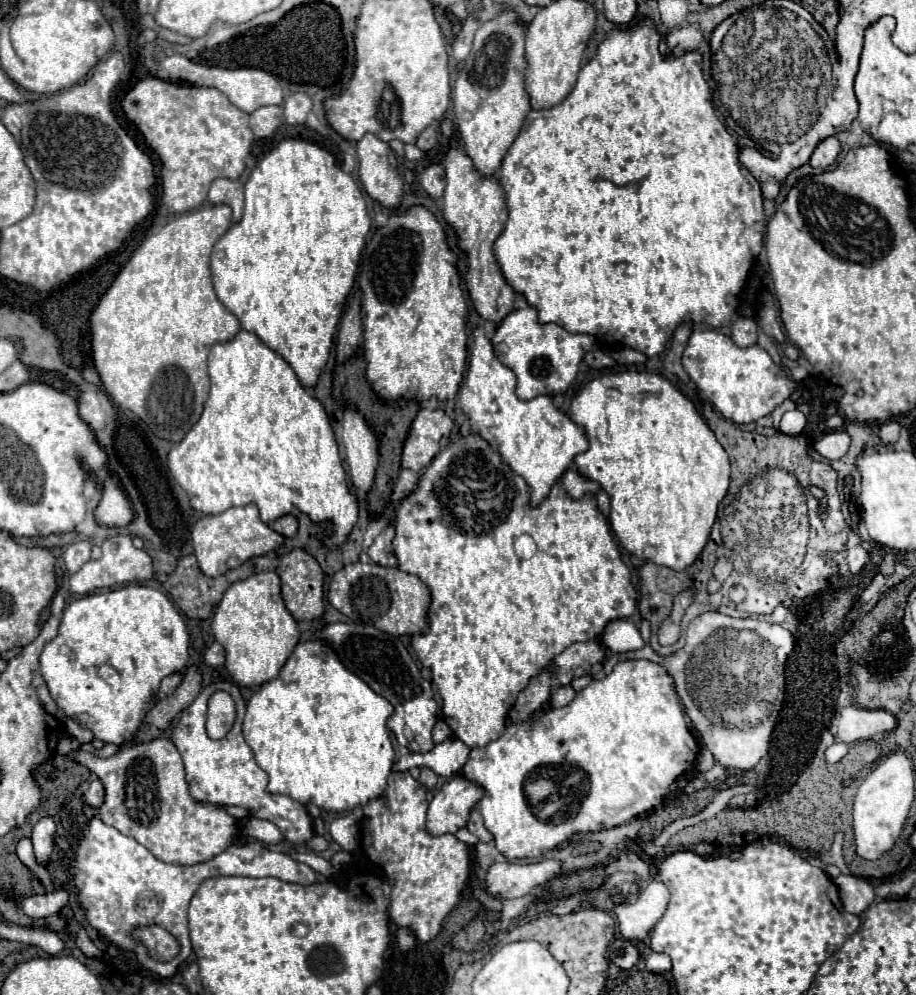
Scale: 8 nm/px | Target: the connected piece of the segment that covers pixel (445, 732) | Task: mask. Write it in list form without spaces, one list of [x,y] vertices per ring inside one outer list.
[[[438,720],[436,726],[434,726],[434,730],[432,730],[432,740],[438,744],[438,742],[444,742],[444,740],[448,740],[452,736],[454,736],[452,728],[444,720]]]

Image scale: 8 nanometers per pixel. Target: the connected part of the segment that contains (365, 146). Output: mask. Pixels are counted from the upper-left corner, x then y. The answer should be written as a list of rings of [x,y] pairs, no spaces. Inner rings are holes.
[[[366,134],[358,146],[360,170],[358,178],[370,198],[394,208],[402,198],[402,180],[396,172],[396,156],[388,142],[382,142],[374,134]]]

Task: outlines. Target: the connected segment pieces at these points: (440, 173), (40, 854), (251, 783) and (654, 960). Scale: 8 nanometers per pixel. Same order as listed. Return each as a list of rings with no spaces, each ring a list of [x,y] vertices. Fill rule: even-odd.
[[[432,164],[420,174],[420,184],[422,188],[432,196],[432,198],[442,198],[444,188],[446,188],[446,178],[444,178],[444,166],[442,164]]]
[[[52,818],[38,820],[38,824],[32,828],[32,844],[38,864],[44,866],[56,844],[56,824]]]
[[[232,682],[210,684],[182,712],[178,724],[172,728],[170,740],[174,742],[174,746],[178,748],[178,752],[182,756],[182,762],[184,762],[184,768],[186,768],[186,782],[190,786],[190,794],[192,794],[192,798],[196,798],[200,802],[222,804],[222,806],[242,806],[252,816],[276,824],[280,828],[282,836],[288,842],[308,844],[308,840],[314,836],[314,832],[312,832],[312,818],[310,818],[306,806],[292,800],[290,796],[266,794],[268,776],[262,768],[258,768],[258,764],[254,760],[254,754],[252,754],[250,746],[244,742],[244,736],[242,736],[244,706],[246,706],[246,702],[244,702],[244,698],[242,698],[236,684],[232,684]],[[218,690],[226,690],[228,694],[232,694],[238,712],[236,712],[236,724],[226,734],[226,738],[212,740],[206,734],[206,704],[208,704],[208,698]]]
[[[648,956],[646,958],[646,968],[650,972],[666,972],[666,970],[670,970],[670,960],[666,962],[664,956]]]

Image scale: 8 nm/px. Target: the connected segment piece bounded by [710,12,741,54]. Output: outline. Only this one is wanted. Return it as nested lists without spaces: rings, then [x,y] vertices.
[[[738,12],[726,20],[724,20],[720,25],[718,25],[715,30],[712,32],[710,37],[710,50],[712,54],[714,54],[722,45],[722,40],[726,33],[728,32],[729,28],[731,28],[738,19],[738,16],[740,16],[741,12]]]

